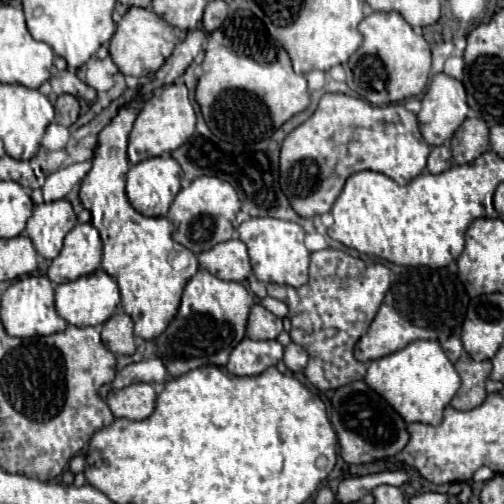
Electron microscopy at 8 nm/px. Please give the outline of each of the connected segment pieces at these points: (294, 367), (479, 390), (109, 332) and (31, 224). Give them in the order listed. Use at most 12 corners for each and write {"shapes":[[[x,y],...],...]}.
{"shapes":[[[302,346],[284,348],[284,364],[292,372],[302,372],[308,352]],[[466,352],[456,362],[462,386],[450,406],[472,410],[484,402],[492,364]],[[114,314],[102,342],[114,354],[134,354],[132,318]],[[68,200],[40,204],[26,236],[56,258],[78,218]]]}

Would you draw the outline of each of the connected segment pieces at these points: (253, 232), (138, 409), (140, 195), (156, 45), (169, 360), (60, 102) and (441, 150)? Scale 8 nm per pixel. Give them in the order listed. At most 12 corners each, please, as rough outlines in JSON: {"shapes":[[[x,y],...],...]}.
{"shapes":[[[276,218],[238,226],[262,282],[304,286],[304,228]],[[138,382],[106,398],[114,418],[144,420],[156,408],[152,384]],[[172,156],[146,158],[126,176],[126,196],[144,216],[166,216],[180,192]],[[148,8],[118,22],[110,56],[122,74],[150,76],[176,34]],[[198,268],[154,340],[172,378],[224,366],[254,296]],[[72,94],[58,96],[56,122],[72,126],[80,104]],[[448,146],[432,148],[428,172],[440,174],[452,168],[452,152]]]}

